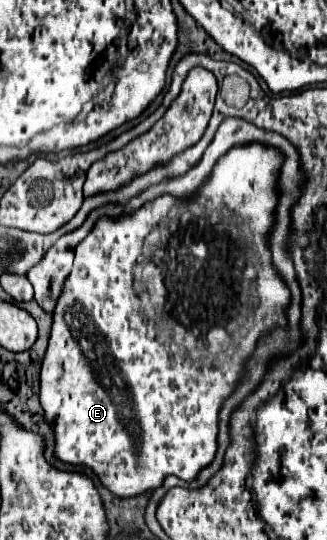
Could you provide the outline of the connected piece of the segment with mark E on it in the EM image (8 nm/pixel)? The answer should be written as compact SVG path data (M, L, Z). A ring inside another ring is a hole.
M246 143L246 145L244 145L244 147L240 147L240 145L236 145L236 147L232 147L232 149L230 149L230 151L226 151L226 153L224 153L224 155L222 155L222 157L220 157L220 159L218 159L218 163L216 163L216 165L214 165L214 169L212 169L212 173L210 173L210 177L208 177L208 181L206 181L206 183L204 183L204 185L202 185L202 187L200 187L200 189L202 189L202 199L198 199L198 195L194 195L194 197L190 197L190 199L174 199L174 197L172 197L172 195L160 195L160 197L158 197L158 199L154 199L154 201L150 201L150 203L146 203L146 205L142 205L142 207L140 207L140 209L136 209L136 211L132 211L132 213L130 213L130 215L128 215L128 213L124 213L124 215L120 215L120 217L114 217L114 219L112 219L112 217L106 217L106 215L104 215L104 217L100 217L100 219L98 219L98 221L96 221L96 225L94 225L94 227L92 227L92 231L90 231L90 233L88 233L88 235L86 235L86 239L84 239L84 241L80 241L80 243L78 243L78 245L76 245L76 249L74 249L74 265L72 265L72 271L70 271L70 275L68 275L68 277L66 277L66 281L64 281L64 287L62 287L62 295L60 295L60 299L58 299L58 303L56 303L56 309L54 309L54 323L52 323L52 331L50 331L50 341L48 341L48 349L46 349L46 353L44 353L44 359L42 359L42 369L40 369L40 405L42 405L42 409L44 409L44 419L46 419L46 423L48 423L48 425L50 425L50 427L52 427L52 429L54 429L54 437L56 437L56 443L54 443L54 457L56 457L56 459L58 459L58 461L62 461L62 463L68 463L68 465L80 465L80 467L88 467L88 469L90 469L90 471L92 471L92 473L94 473L94 475L96 475L96 477L98 477L98 479L100 479L100 483L102 483L102 485L104 485L104 487L106 487L106 489L108 489L108 491L110 491L110 493L112 493L112 495L116 495L116 497L136 497L136 495L142 495L142 493L146 493L146 491L154 491L154 489L158 489L158 487L162 487L162 483L164 483L164 479L166 479L166 477L168 477L168 475L176 475L176 477L178 477L178 479L182 479L182 481L188 481L188 483L190 483L190 481L196 481L196 479L198 479L198 475L200 475L200 471L202 471L202 469L204 469L204 467L208 467L208 465L210 465L210 463L212 463L212 461L214 461L214 457L216 457L216 451L218 451L218 413L220 413L220 409L222 409L222 405L224 405L224 401L226 401L226 399L228 399L228 397L230 397L230 395L232 395L232 393L234 393L234 391L236 391L236 387L238 387L238 385L240 385L240 381L242 381L242 379L244 379L244 366L242 366L242 365L245 365L245 363L246 363L246 361L247 361L247 360L248 360L248 359L249 359L249 358L250 358L250 356L251 356L251 355L252 355L252 351L254 351L254 349L256 349L256 343L258 343L258 339L260 339L260 337L264 337L264 335L268 335L268 333L270 333L270 331L274 331L274 329L278 329L278 327L286 327L286 319L288 319L288 315L286 315L286 311L288 311L288 307L290 307L290 289L288 289L288 285L286 285L286 283L284 283L284 279L282 279L282 277L280 277L280 273L278 273L278 271L276 271L276 267L274 267L274 265L272 265L272 253L270 253L270 245L268 245L268 243L270 243L270 229L272 229L272 227L274 227L274 221L276 221L276 207L278 207L278 199L280 199L280 187L278 187L278 181L280 181L280 171L282 171L282 165L284 165L284 159L282 159L282 153L280 153L280 151L276 151L276 147L270 147L270 145L262 145L262 143ZM198 201L200 201L200 203L202 203L202 205L204 205L204 207L230 207L230 209L232 209L232 211L238 211L238 217L242 217L242 219L250 219L250 223L248 223L248 227L250 227L250 229L252 229L252 235L254 235L254 251L258 251L258 261L256 261L256 267L258 267L258 273L256 273L256 275L254 275L254 279L252 279L252 283L250 283L250 281L242 281L242 279L246 279L246 277L250 277L250 271L246 271L246 263L244 263L244 261L240 261L240 259L242 259L242 257L244 257L244 253L246 253L246 249L244 249L244 247L242 247L242 245L238 245L238 241L236 241L236 239L232 239L232 235L230 235L230 231L228 231L228 225L226 225L226 219L224 219L224 217L222 217L222 213L220 213L220 211L210 211L210 213L208 213L208 211L206 211L206 209L202 209L202 213L200 213L200 215L196 215L196 213L194 213L194 211L196 211L196 209L198 209L198 207L202 207L202 205L200 205L200 203L198 203ZM162 343L176 343L176 345L178 345L178 349L180 349L180 353L182 353L182 355L192 355L192 353L194 353L194 351L200 351L200 347L202 347L202 355L200 355L200 357L208 357L208 359L214 359L214 357L216 357L216 355L220 355L220 353L226 353L226 351L228 351L228 345L230 345L230 355L228 355L228 357L226 357L226 361L224 361L224 365L222 365L222 369L212 369L212 367L202 367L202 365L198 365L198 363L192 363L192 361L180 361L180 359L170 359L170 355L168 355L168 351L164 351L164 345L162 345Z

